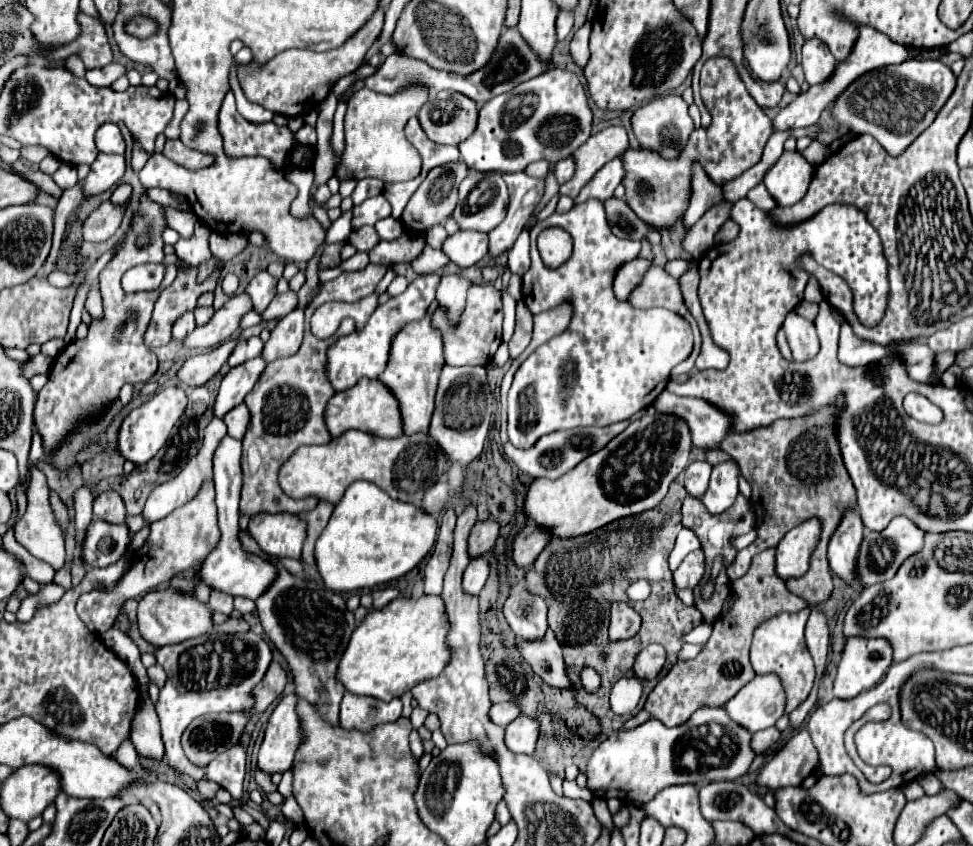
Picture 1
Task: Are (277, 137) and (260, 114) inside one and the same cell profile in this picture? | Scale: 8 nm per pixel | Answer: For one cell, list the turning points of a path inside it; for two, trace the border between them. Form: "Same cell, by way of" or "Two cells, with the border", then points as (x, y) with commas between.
Two cells, with the border (232, 91), (236, 99), (238, 112), (246, 120), (256, 123), (257, 125), (273, 121)

